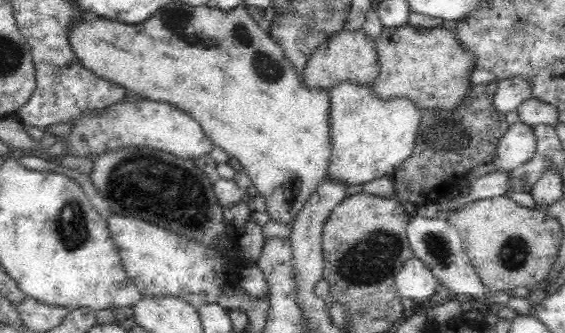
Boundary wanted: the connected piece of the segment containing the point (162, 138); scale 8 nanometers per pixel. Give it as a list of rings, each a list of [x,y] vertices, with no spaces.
[[[123,101],[121,105],[113,105],[105,113],[83,113],[71,121],[70,131],[57,138],[56,142],[64,145],[65,154],[73,157],[89,157],[93,162],[105,149],[117,149],[117,145],[149,145],[151,149],[161,150],[185,159],[195,159],[209,154],[214,145],[189,113],[176,107],[157,103],[157,101]]]

